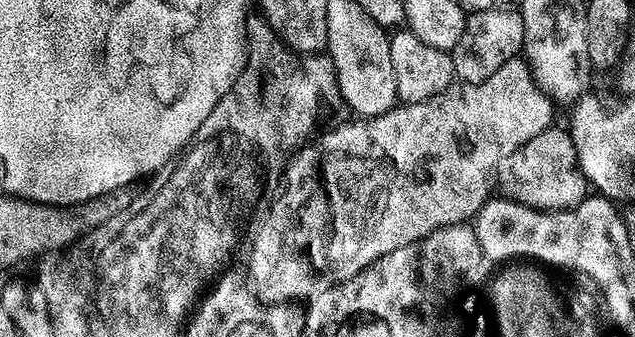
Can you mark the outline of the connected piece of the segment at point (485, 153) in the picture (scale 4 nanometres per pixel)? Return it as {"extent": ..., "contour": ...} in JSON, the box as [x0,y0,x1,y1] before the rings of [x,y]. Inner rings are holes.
{"extent":[247,58,556,306],"contour":[[[516,58],[505,62],[505,66],[501,66],[501,70],[497,70],[497,74],[493,74],[493,78],[485,78],[485,82],[480,84],[456,82],[447,91],[437,94],[425,102],[400,103],[398,106],[390,108],[384,116],[355,118],[352,119],[352,124],[339,124],[336,128],[329,129],[328,132],[320,131],[314,139],[304,143],[288,159],[287,167],[281,173],[283,189],[280,190],[279,197],[268,206],[267,213],[260,218],[259,225],[255,228],[255,237],[251,240],[251,257],[247,260],[247,272],[251,275],[252,286],[255,287],[254,295],[267,306],[287,306],[295,302],[291,300],[310,302],[323,292],[328,292],[331,288],[338,288],[347,280],[354,280],[366,272],[372,264],[385,258],[387,254],[393,254],[395,250],[401,250],[403,246],[418,244],[419,241],[438,231],[439,228],[474,221],[475,215],[482,210],[492,195],[493,177],[501,158],[509,158],[509,154],[513,154],[513,150],[517,150],[525,142],[529,142],[529,138],[537,138],[537,134],[541,134],[541,130],[552,127],[554,120],[551,119],[555,116],[554,107],[556,108],[556,105],[551,97],[540,88],[535,73],[526,59]]]}

